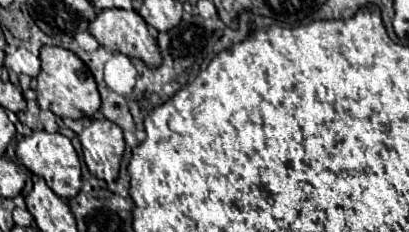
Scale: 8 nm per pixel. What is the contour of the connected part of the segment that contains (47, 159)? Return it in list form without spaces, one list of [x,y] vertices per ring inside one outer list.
[[[34,131],[30,137],[24,137],[18,147],[16,147],[16,155],[20,159],[20,163],[30,169],[34,175],[44,177],[46,183],[50,183],[50,187],[54,187],[54,193],[62,199],[70,199],[74,197],[80,187],[82,187],[82,175],[80,175],[80,159],[78,153],[74,151],[72,143],[68,137],[64,137],[62,133],[48,133],[48,131]]]

